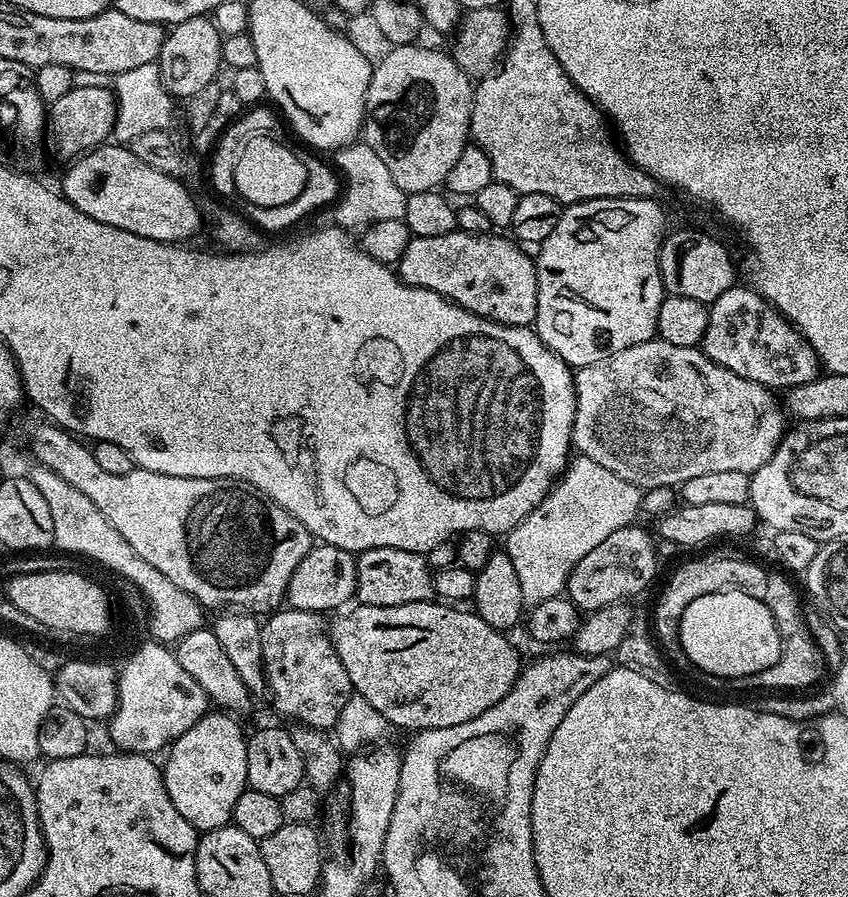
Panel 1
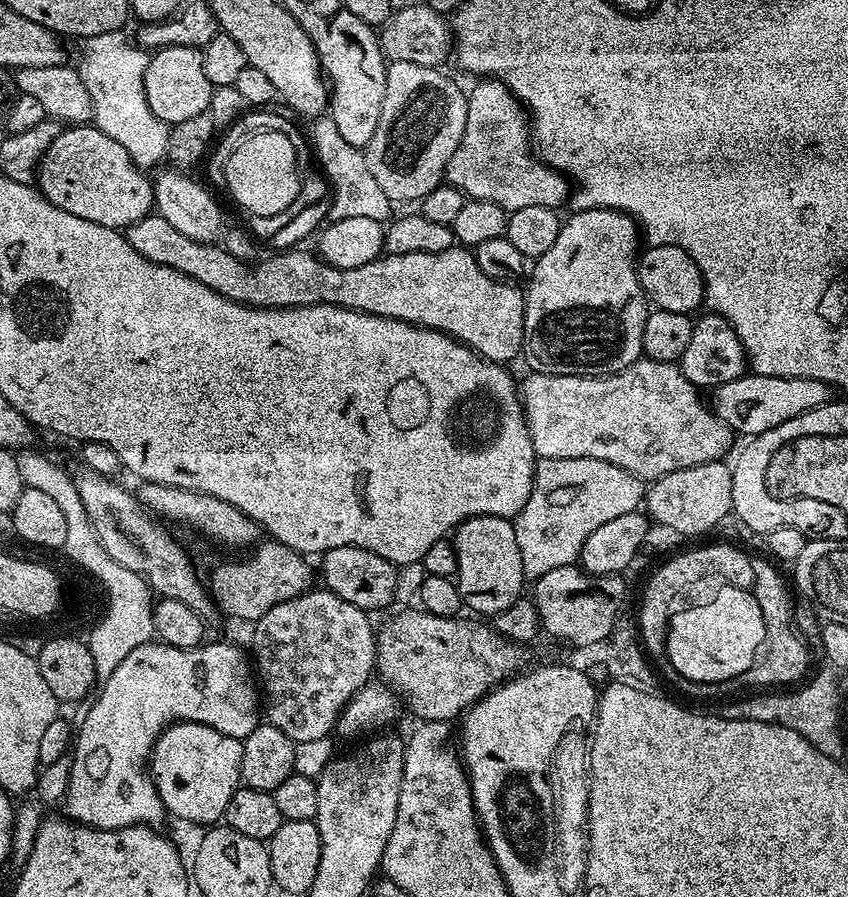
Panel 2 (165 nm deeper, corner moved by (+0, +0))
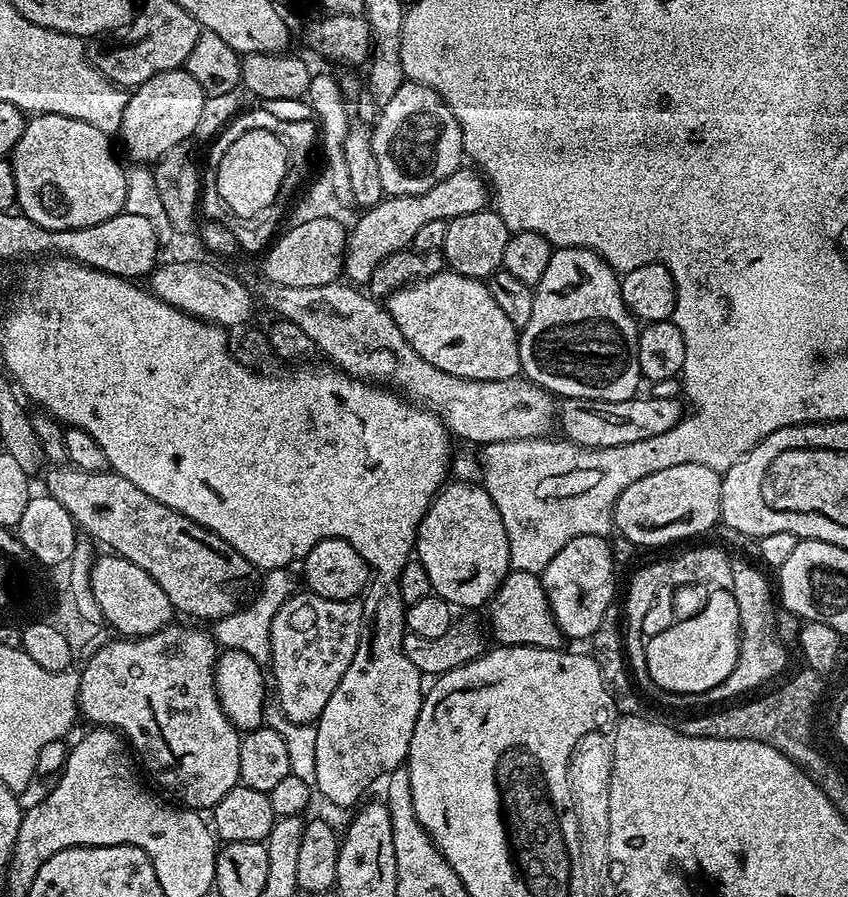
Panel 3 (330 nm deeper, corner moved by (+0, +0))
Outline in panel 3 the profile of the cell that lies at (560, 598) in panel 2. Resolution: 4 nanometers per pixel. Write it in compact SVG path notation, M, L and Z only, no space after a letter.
M509 571L500 588L486 605L492 632L504 646L527 646L529 648L560 648L562 633L552 617L539 575L535 572Z

